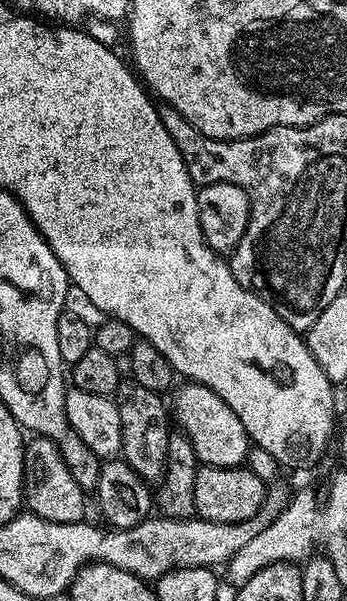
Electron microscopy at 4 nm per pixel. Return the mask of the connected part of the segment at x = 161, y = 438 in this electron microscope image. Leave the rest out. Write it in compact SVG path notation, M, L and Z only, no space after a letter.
M132 380L122 381L117 387L115 401L119 408L119 424L123 424L123 444L120 457L143 481L150 484L156 483L165 472L167 460L167 440L171 433L171 410L166 399L160 394L143 388L143 384Z

